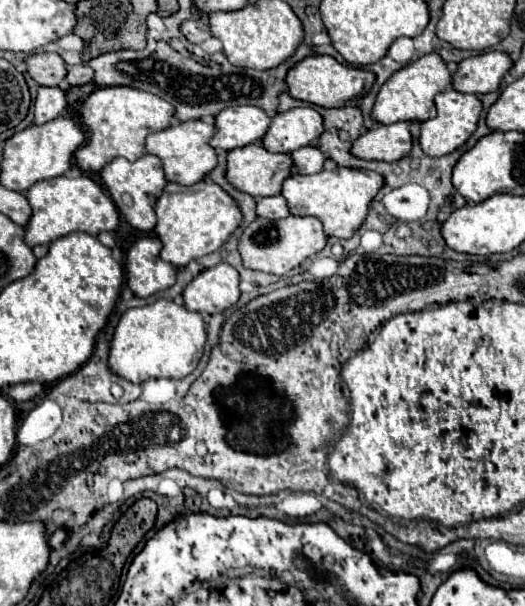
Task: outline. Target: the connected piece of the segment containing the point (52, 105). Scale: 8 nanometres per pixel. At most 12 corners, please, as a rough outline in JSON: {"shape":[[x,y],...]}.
{"shape":[[39,87],[35,123],[59,117],[67,107],[59,87]]}

